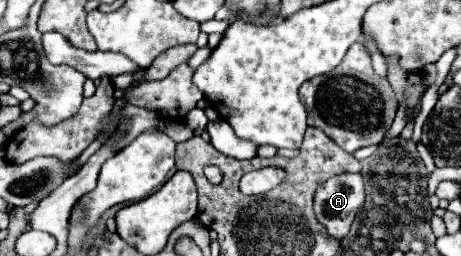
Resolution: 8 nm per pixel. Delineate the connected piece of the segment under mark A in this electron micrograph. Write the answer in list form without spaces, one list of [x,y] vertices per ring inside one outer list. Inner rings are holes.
[[[340,174],[318,186],[314,196],[314,214],[326,226],[332,238],[342,240],[354,216],[364,204],[362,174]]]

